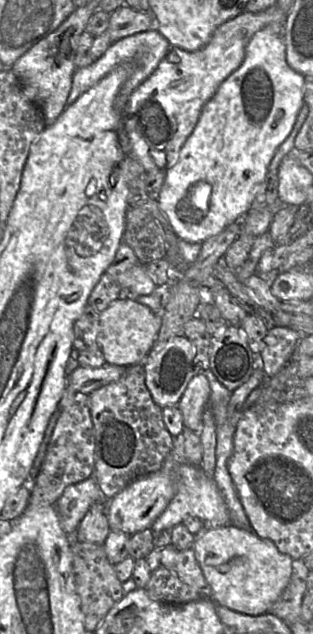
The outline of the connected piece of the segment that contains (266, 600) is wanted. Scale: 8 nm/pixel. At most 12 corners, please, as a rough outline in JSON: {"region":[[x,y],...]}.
{"region":[[207,527],[192,550],[213,601],[269,612],[296,566],[271,540]]}

